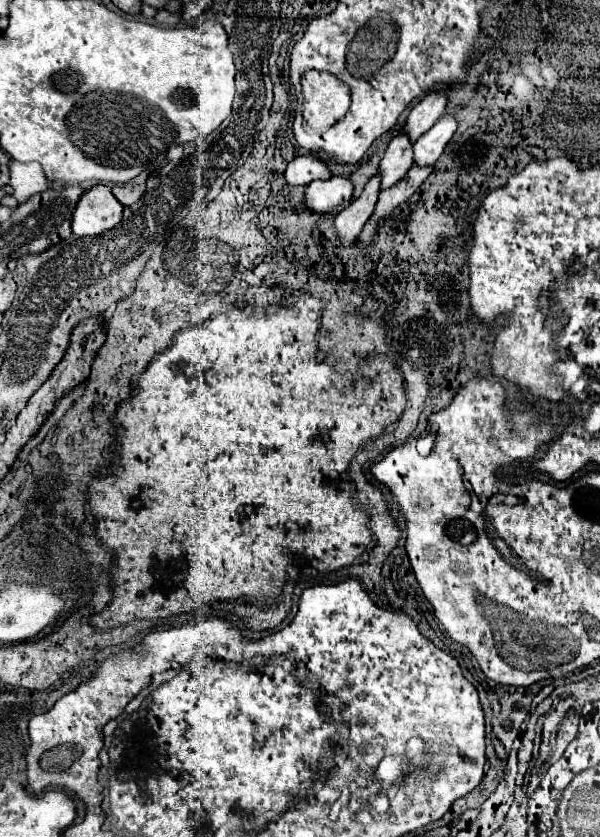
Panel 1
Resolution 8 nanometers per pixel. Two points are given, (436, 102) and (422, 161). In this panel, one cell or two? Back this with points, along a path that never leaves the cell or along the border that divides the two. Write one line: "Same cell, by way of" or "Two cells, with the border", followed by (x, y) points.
Two cells, with the border (412, 144), (415, 144), (416, 140), (423, 133), (429, 131), (446, 114)

